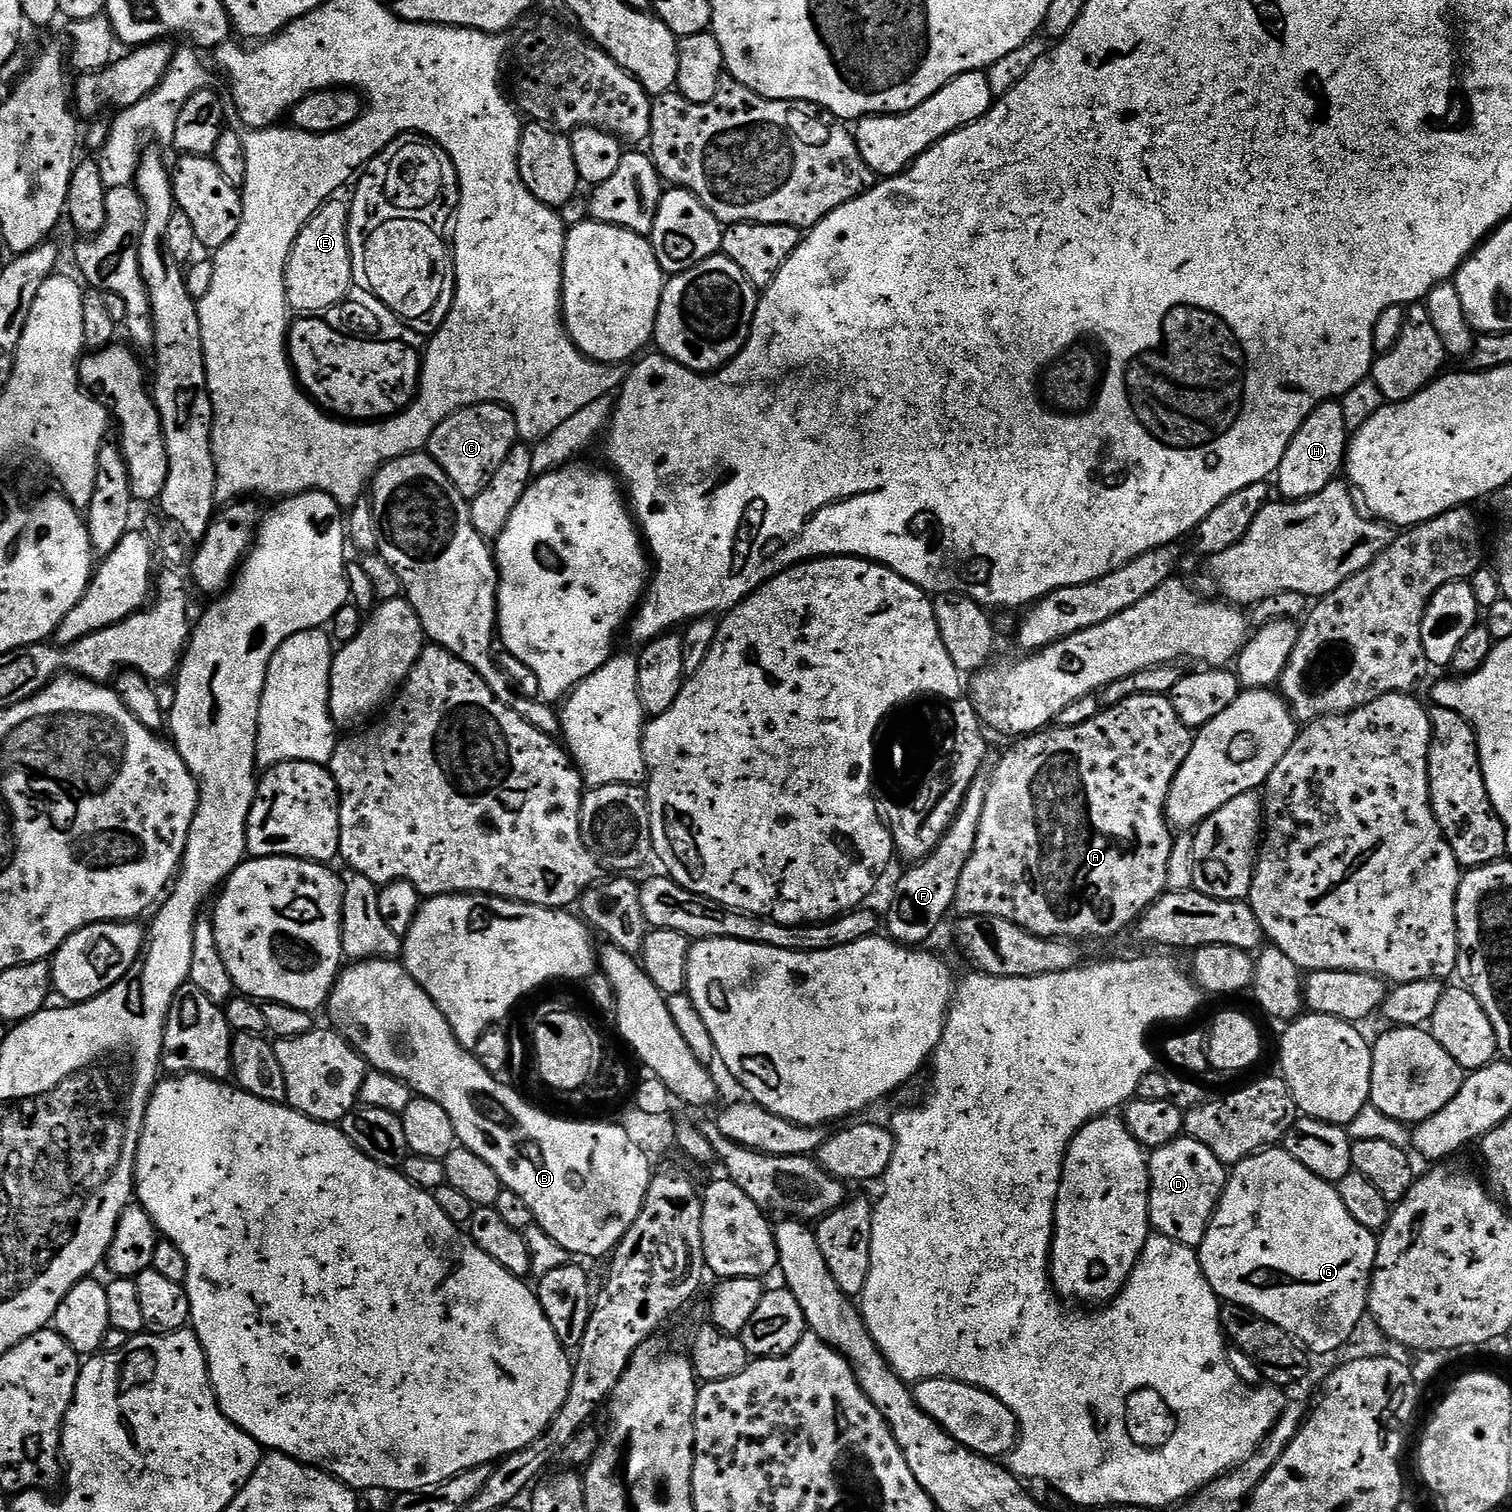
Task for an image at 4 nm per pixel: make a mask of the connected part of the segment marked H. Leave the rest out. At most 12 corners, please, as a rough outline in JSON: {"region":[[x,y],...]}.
{"region":[[1319,404],[1286,446],[1274,483],[1305,500],[1341,475],[1350,430]]}

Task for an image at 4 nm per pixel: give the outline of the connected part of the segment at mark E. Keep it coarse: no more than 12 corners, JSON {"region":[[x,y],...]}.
{"region":[[344,202],[313,212],[284,272],[294,312],[350,298]]}

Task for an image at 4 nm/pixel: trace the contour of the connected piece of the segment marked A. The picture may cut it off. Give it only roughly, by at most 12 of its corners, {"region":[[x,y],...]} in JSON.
{"region":[[1128,696],[988,776],[960,916],[1129,931],[1193,729]]}

